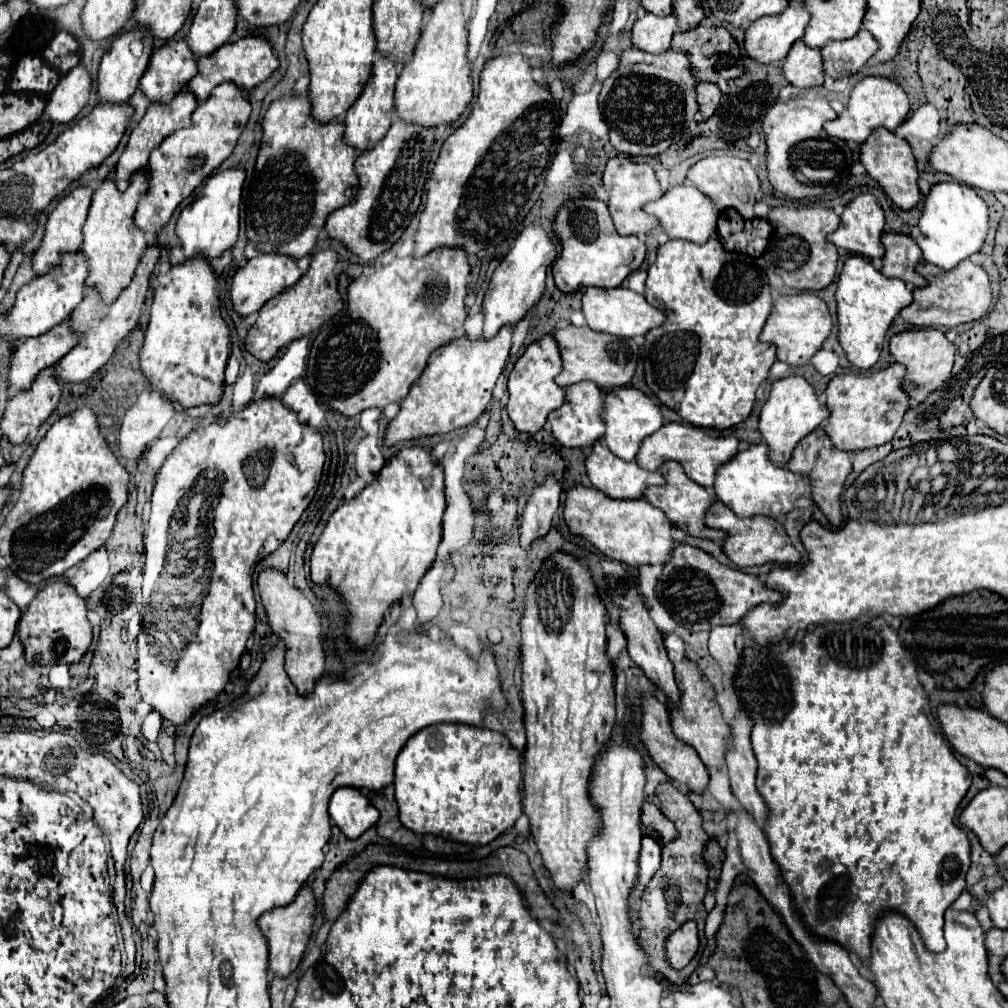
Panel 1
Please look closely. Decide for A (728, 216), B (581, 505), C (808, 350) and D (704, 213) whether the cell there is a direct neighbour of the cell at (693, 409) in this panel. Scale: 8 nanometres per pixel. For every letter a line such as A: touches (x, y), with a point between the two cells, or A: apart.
A: touches (732, 251)
B: apart
C: touches (763, 326)
D: touches (692, 241)

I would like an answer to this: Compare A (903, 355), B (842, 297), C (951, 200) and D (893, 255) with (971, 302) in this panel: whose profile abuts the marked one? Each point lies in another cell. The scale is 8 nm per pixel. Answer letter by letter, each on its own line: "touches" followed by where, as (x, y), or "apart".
A: touches (929, 327)
B: touches (906, 305)
C: touches (943, 268)
D: touches (921, 275)

